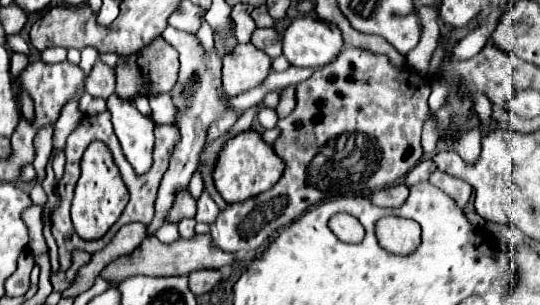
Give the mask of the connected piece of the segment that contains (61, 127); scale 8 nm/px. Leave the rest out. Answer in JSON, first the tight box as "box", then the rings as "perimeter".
{"box":[52,97,82,155],"perimeter":[[[74,97],[74,99],[70,99],[70,101],[62,107],[60,119],[56,121],[56,127],[54,127],[54,151],[52,151],[52,155],[56,155],[56,153],[64,147],[66,137],[70,135],[72,129],[78,127],[78,123],[80,123],[80,119],[82,119],[82,113],[80,113],[80,109],[78,109],[78,101],[80,101],[80,99]]]}

